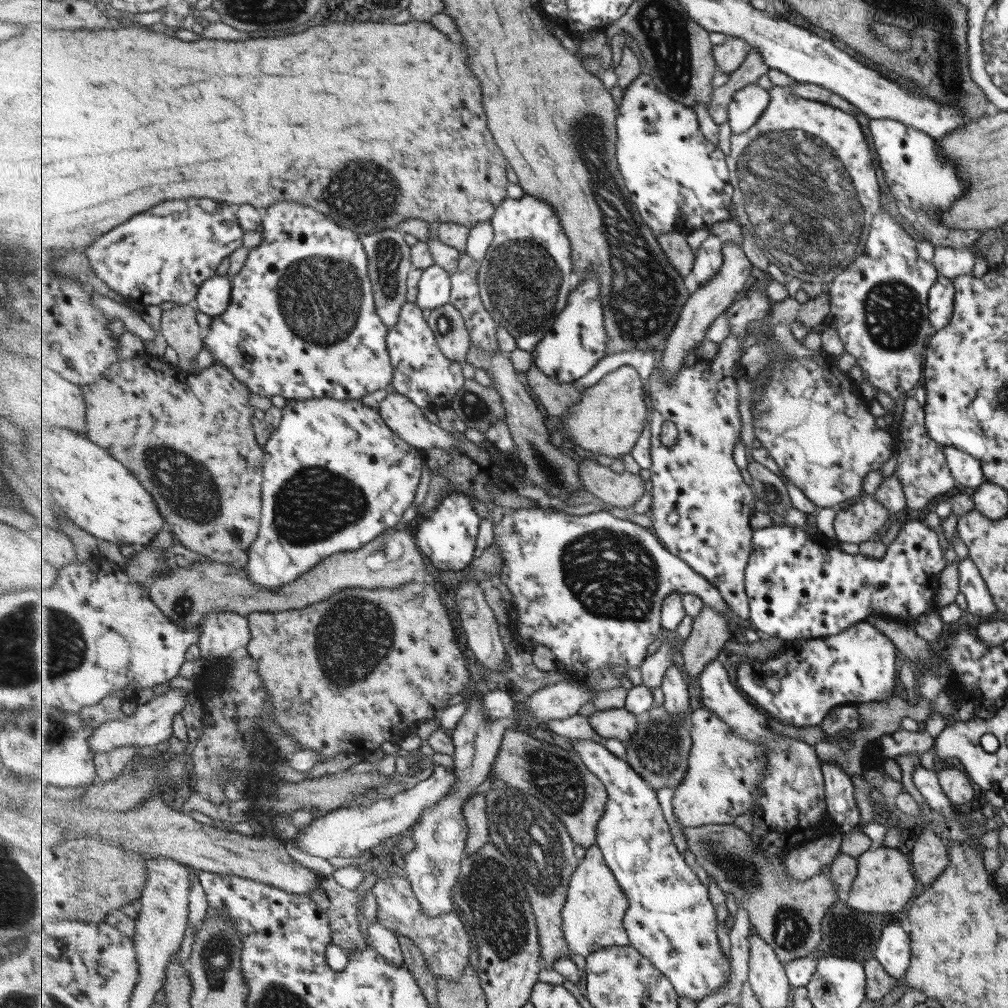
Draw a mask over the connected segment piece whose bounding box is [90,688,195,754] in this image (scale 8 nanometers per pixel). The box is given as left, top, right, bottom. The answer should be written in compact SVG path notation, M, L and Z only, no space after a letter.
M185 688L171 689L166 693L153 696L150 701L142 705L139 704L135 713L130 717L105 722L102 726L97 727L95 735L90 741L92 750L97 754L110 752L123 746L137 746L149 750L162 747L171 736L174 736L175 716L185 708L188 699L194 694L195 692L187 693Z

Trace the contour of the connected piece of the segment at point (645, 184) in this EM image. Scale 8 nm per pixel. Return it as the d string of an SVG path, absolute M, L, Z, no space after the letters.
M641 73L623 92L618 111L619 169L630 189L631 200L655 237L671 235L671 232L690 234L697 230L710 231L714 224L732 220L735 189L727 157L702 131L698 113L693 107L675 101L655 84L653 76Z

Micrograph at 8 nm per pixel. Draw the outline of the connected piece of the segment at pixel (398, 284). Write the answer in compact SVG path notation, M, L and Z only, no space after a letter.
M397 228L383 229L375 233L361 236L366 249L370 265L368 272L374 288L374 300L378 314L383 323L391 330L393 325L399 323L402 307L408 302L408 275L412 272L412 247L405 242L404 233Z

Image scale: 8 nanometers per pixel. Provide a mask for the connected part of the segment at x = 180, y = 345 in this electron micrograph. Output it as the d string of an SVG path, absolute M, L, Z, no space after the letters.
M177 305L163 311L160 326L166 342L178 354L179 366L193 372L193 361L206 346L195 308Z

